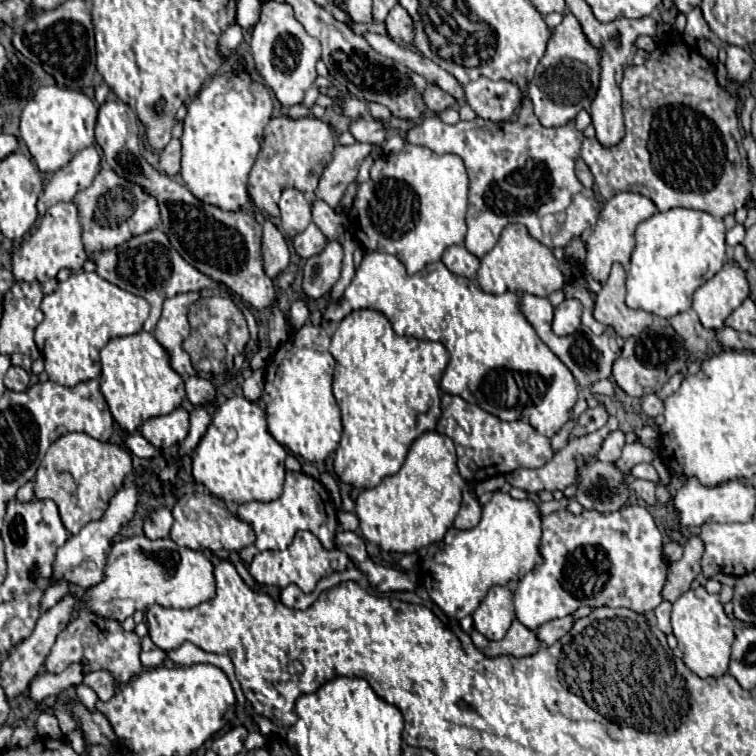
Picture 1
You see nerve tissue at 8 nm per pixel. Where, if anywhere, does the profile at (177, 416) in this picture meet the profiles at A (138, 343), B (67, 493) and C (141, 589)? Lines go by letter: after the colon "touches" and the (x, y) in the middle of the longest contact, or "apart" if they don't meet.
A: touches (159, 415)
B: apart
C: apart

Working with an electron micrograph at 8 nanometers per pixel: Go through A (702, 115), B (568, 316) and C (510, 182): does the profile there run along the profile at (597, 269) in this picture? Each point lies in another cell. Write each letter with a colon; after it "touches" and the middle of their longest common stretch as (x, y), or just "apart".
A: touches (646, 196)
B: apart
C: touches (597, 219)

